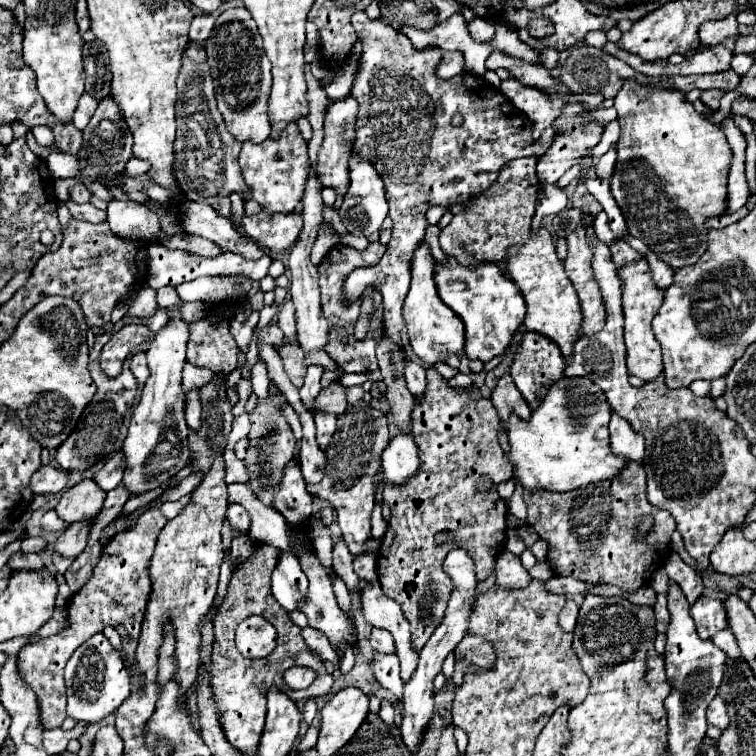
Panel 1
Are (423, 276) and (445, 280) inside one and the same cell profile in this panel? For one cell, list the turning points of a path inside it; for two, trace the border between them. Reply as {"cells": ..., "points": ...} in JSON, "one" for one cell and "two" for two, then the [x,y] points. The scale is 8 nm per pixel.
{"cells":"two","points":[[435,262],[434,280],[437,293],[441,301],[461,318],[465,326],[464,351]]}

